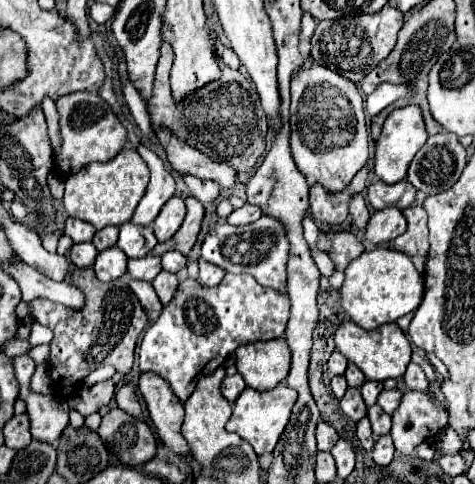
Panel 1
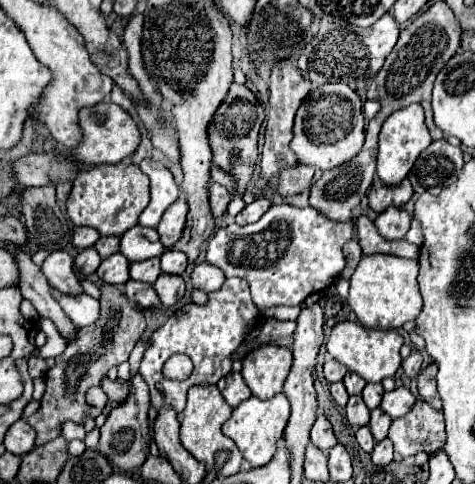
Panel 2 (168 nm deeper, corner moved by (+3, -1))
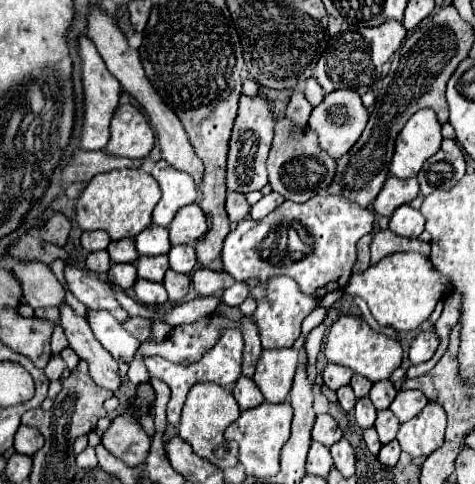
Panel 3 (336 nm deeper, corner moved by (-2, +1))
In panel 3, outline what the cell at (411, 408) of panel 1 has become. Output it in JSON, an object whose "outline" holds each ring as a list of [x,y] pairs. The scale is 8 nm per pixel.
{"outline":[[[429,401],[419,415],[411,421],[401,423],[397,431],[397,441],[405,453],[411,457],[431,455],[443,445],[445,435],[445,411],[439,403]]]}

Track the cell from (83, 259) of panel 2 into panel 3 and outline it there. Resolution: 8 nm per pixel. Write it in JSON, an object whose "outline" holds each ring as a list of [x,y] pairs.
{"outline":[[[93,251],[93,253],[87,255],[85,265],[87,265],[89,271],[95,271],[95,273],[107,273],[109,267],[111,267],[111,259],[109,259],[107,251]]]}

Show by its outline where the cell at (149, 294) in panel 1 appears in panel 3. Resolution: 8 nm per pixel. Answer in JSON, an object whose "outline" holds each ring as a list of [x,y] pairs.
{"outline":[[[137,279],[135,285],[135,295],[137,295],[137,301],[143,303],[143,305],[163,305],[167,301],[167,291],[161,283],[155,283],[155,281],[147,281],[147,279]]]}

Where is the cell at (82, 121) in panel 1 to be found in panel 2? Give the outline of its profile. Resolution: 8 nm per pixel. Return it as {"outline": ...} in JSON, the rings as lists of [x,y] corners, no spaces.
{"outline":[[[98,103],[94,107],[82,109],[78,113],[80,127],[84,131],[84,141],[78,145],[76,151],[72,151],[72,157],[78,159],[84,165],[100,165],[100,163],[120,163],[122,159],[130,157],[138,143],[140,143],[140,131],[134,123],[134,119],[118,105],[114,103]]]}

